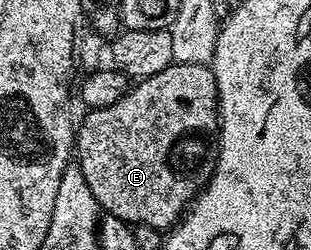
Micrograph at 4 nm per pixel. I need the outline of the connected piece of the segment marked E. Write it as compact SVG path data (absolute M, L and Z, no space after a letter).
M175 62L173 66L164 68L164 72L156 72L156 76L135 81L125 96L116 100L116 104L105 106L99 110L91 109L86 119L79 121L76 126L76 164L84 172L84 180L88 180L88 188L92 188L92 196L96 196L99 207L106 214L116 216L120 220L129 222L135 227L151 226L166 232L178 225L180 219L187 213L188 207L197 199L200 191L209 182L214 172L216 161L216 147L220 133L220 119L218 116L218 88L214 79L214 71L209 65L184 64Z

